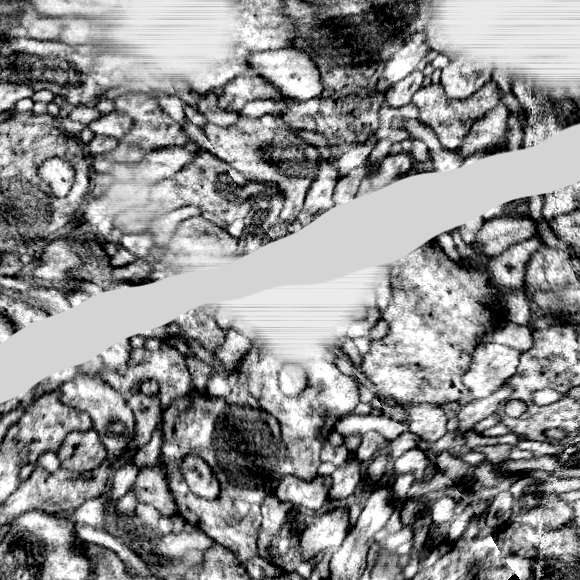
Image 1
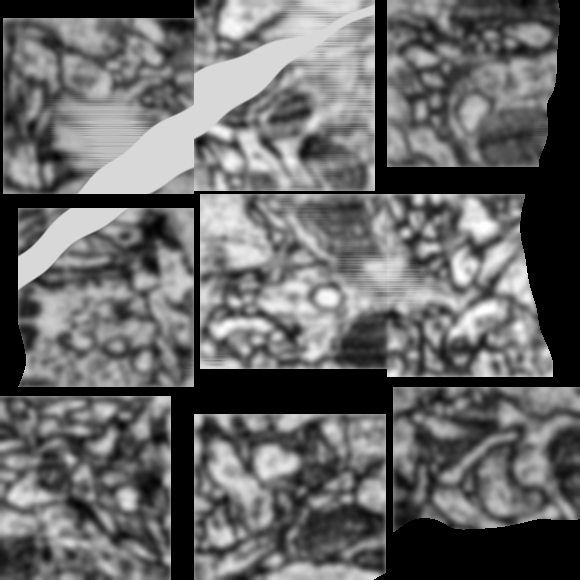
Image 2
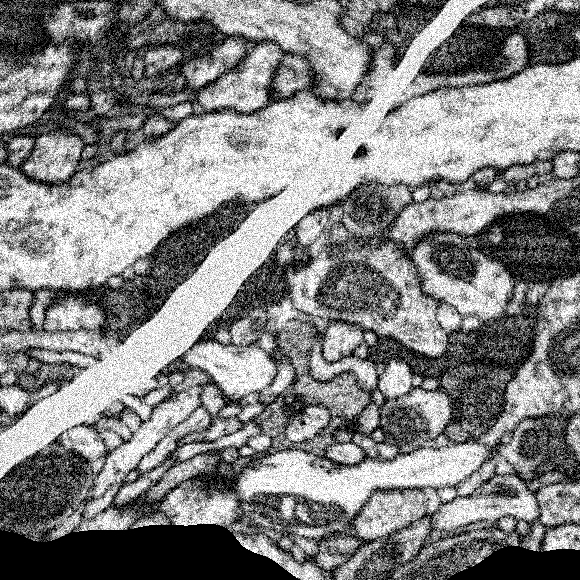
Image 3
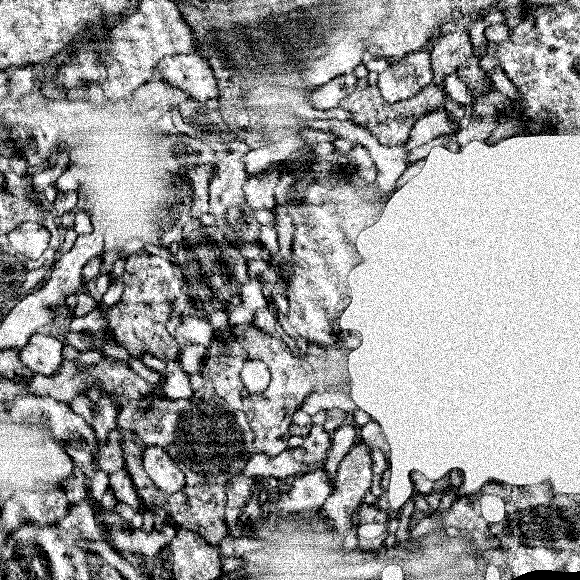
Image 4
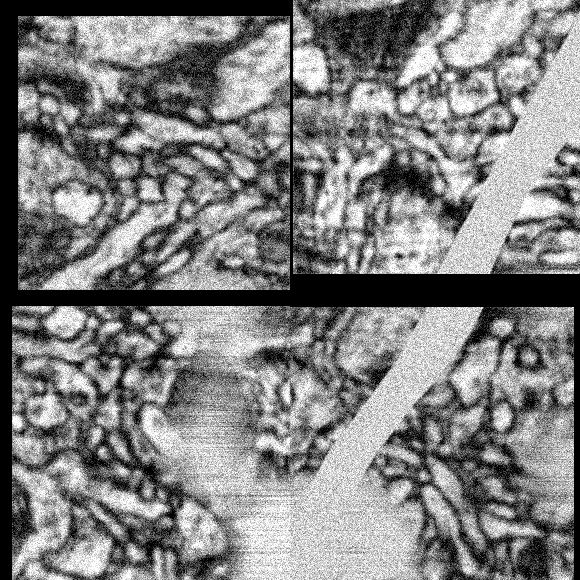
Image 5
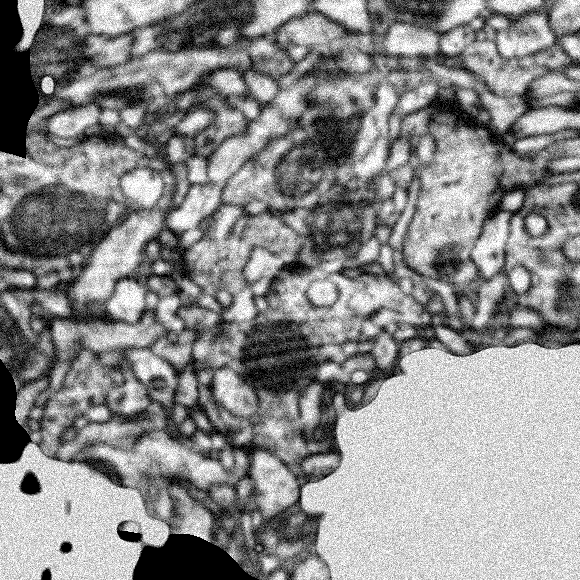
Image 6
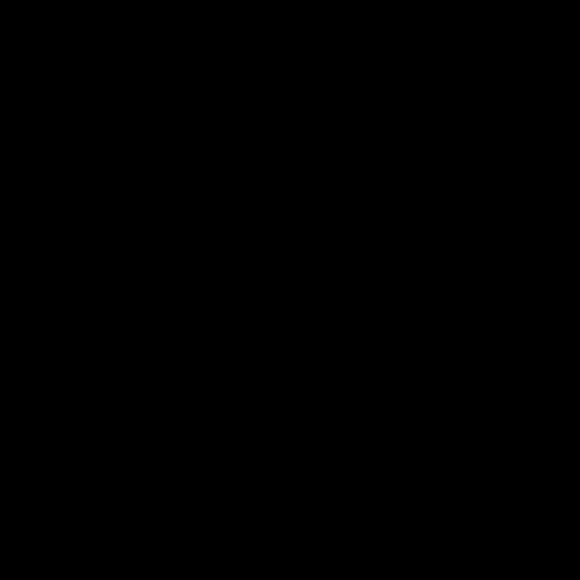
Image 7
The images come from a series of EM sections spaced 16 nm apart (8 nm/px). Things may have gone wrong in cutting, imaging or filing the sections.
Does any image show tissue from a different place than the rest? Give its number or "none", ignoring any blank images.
3

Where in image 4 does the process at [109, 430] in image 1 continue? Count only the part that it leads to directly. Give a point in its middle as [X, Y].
[76, 437]

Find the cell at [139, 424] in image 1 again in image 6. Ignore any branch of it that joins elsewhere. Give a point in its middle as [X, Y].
[178, 355]

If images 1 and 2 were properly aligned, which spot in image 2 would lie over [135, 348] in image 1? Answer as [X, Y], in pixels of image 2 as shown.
[443, 278]

